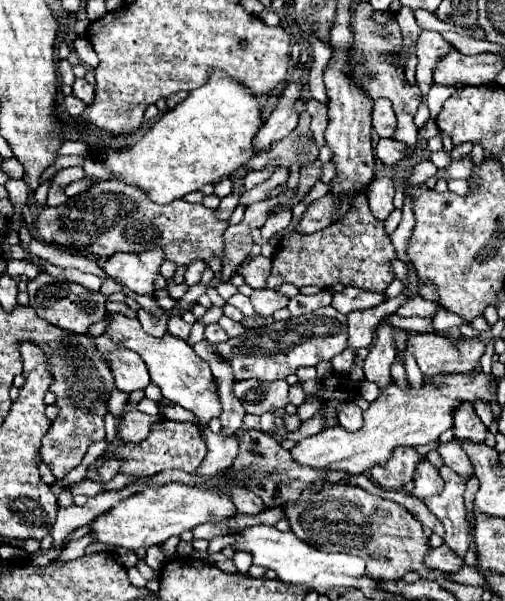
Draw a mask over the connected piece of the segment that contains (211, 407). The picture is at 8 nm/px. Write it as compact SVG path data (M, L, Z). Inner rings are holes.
M110 314L110 326L106 328L108 334L112 334L114 342L122 342L130 350L138 352L144 364L148 366L152 382L162 390L162 396L166 400L178 402L182 408L190 410L196 416L194 424L208 426L212 418L218 418L222 414L222 406L216 394L216 380L212 378L212 372L208 370L208 364L200 360L192 346L188 346L184 340L176 336L164 336L164 338L154 338L146 334L136 318L126 318L122 314Z

